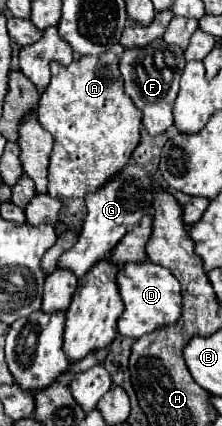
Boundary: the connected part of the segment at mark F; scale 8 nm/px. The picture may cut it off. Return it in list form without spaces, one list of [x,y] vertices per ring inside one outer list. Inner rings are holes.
[[[162,39],[146,45],[144,49],[126,49],[120,57],[120,73],[124,77],[126,95],[142,111],[142,125],[150,135],[162,135],[174,125],[172,105],[178,95],[178,81],[184,71],[184,51],[176,45],[168,45]]]

